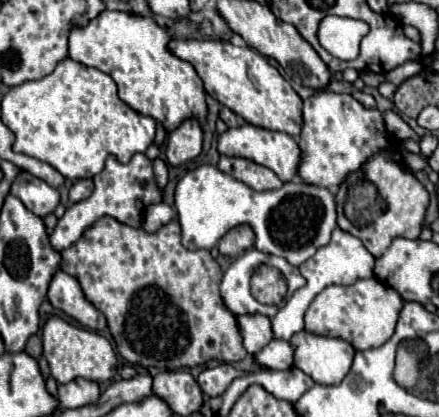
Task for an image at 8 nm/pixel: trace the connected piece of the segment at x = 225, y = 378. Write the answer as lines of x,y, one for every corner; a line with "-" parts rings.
218,364
216,368
206,368
204,372
200,372
200,376
198,376
198,384
200,384
200,388
202,388
202,392
204,394
208,394
208,396
220,396
220,394
224,394
224,390
232,384
232,380
234,378
238,378
241,375
248,375
250,372
236,370
234,366
230,366
230,364

